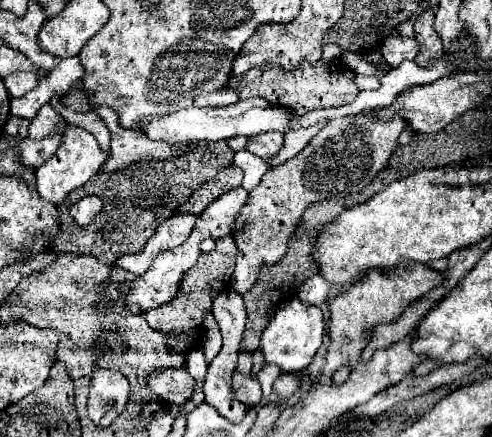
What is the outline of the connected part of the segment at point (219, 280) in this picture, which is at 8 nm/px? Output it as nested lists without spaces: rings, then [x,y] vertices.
[[[233,237],[217,239],[215,249],[211,253],[201,253],[197,263],[187,271],[187,275],[179,285],[179,295],[171,303],[165,303],[145,313],[147,323],[161,333],[173,333],[173,331],[193,333],[197,327],[201,327],[203,313],[211,309],[211,299],[215,299],[215,295],[223,291],[223,287],[229,287],[231,283],[231,275],[235,269],[235,255],[237,255],[237,245]]]

